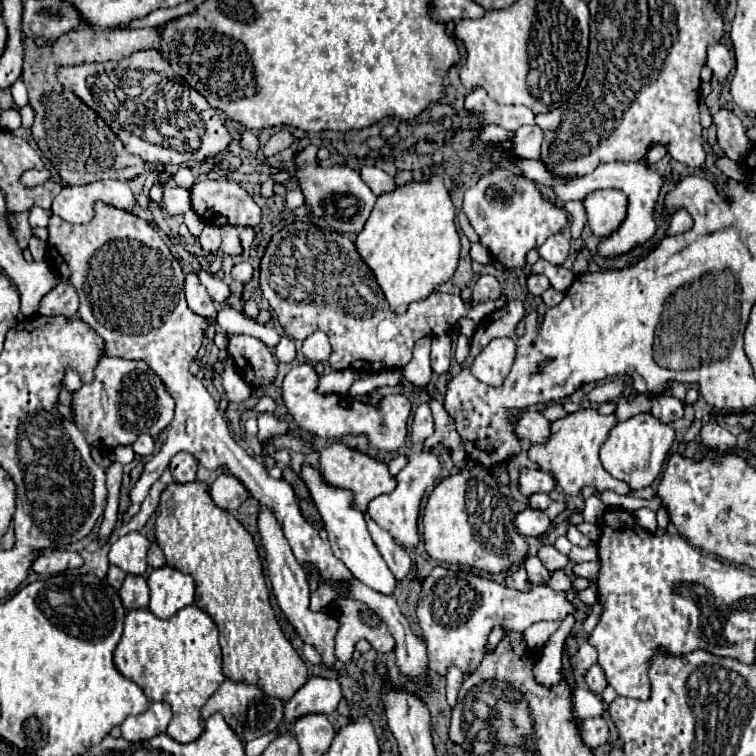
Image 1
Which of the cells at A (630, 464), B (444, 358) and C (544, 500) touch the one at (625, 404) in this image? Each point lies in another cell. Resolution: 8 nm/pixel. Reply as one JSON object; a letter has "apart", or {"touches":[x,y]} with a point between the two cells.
{"A":{"touches":[634,414]},"B":"apart","C":"apart"}

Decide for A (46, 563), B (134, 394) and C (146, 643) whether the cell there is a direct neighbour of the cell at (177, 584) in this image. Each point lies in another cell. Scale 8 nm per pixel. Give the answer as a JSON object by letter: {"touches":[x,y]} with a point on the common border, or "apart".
{"A":"apart","B":"apart","C":{"touches":[169,616]}}

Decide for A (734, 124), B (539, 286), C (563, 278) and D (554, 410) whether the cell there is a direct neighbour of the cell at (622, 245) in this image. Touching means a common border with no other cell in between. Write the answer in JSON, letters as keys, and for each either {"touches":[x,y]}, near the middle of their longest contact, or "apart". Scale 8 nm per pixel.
{"A":"apart","B":"apart","C":"apart","D":"apart"}

